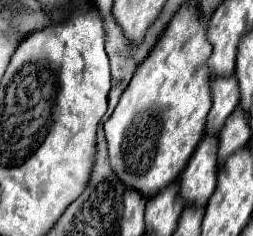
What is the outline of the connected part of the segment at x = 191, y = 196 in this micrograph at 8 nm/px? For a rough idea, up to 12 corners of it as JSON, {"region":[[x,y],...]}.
{"region":[[204,135],[180,193],[204,207],[216,187],[218,137]]}

